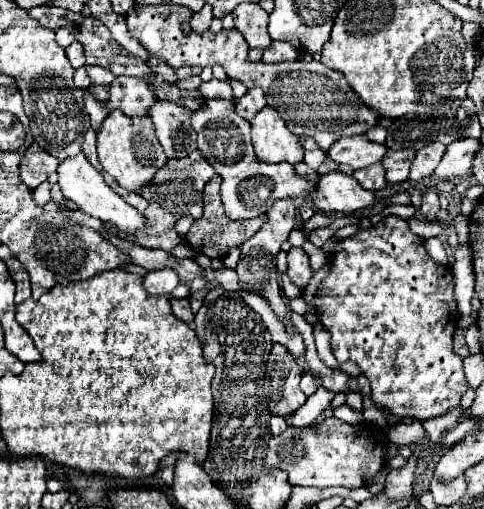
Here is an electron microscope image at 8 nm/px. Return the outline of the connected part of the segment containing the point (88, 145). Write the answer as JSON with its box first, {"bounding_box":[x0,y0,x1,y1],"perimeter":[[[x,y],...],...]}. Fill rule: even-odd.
{"bounding_box":[82,128,114,184],"perimeter":[[[89,128],[87,132],[85,132],[84,141],[82,143],[82,152],[85,154],[89,162],[99,170],[104,177],[107,178],[107,184],[111,184],[109,180],[114,180],[107,176],[106,172],[104,172],[101,167],[101,164],[98,159],[97,150],[96,150],[96,131],[92,128]]]}

